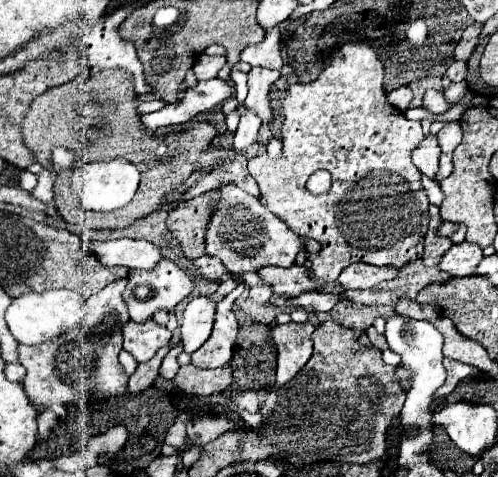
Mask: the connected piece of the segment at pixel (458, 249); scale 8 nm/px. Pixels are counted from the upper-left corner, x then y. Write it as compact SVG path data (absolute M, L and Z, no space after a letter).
M458 243L452 245L440 259L438 269L446 271L452 277L464 277L472 275L472 269L482 261L482 249L474 243Z

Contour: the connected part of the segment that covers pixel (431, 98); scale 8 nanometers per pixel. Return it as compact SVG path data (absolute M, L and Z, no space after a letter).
M430 89L430 91L426 93L424 105L428 105L428 109L430 109L430 111L434 111L435 114L439 114L440 111L446 111L446 109L450 107L450 103L446 103L444 95L442 95L442 93L438 93L438 91L434 91L434 89Z

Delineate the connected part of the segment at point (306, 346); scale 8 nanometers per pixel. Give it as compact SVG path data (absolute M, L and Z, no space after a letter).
M288 323L276 325L272 329L272 339L278 349L278 365L276 365L276 381L270 391L286 385L310 359L312 341L310 335L316 327L310 323Z

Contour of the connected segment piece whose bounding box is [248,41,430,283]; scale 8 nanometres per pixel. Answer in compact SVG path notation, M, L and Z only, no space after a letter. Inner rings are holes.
M348 41L340 47L340 51L336 53L334 61L324 69L324 73L312 81L312 83L294 83L288 87L288 95L282 103L282 115L284 115L284 125L282 125L282 143L284 143L284 149L282 149L282 155L278 159L268 159L268 157L254 157L248 161L248 173L254 177L258 189L260 189L260 201L274 213L278 215L284 223L290 225L290 229L294 229L296 233L304 235L306 239L316 239L320 243L320 251L316 255L308 255L308 259L314 263L312 271L314 275L320 279L320 281L326 281L326 283L334 283L340 275L340 271L346 267L346 265L352 265L352 263L358 263L358 261L364 261L364 263L370 263L370 265L394 265L394 267L404 267L408 263L414 263L418 259L418 241L424 239L426 231L428 231L428 197L426 197L426 191L422 187L422 181L420 181L420 171L414 167L410 155L412 151L422 143L422 127L418 121L408 121L404 117L404 113L400 109L394 109L394 105L388 103L386 99L386 93L384 93L384 87L382 87L382 79L384 79L384 67L380 63L380 59L376 57L376 53L366 45L366 43L358 43L358 41ZM316 169L326 169L330 171L332 175L332 189L330 193L324 193L324 195L310 195L306 191L306 181L308 177L312 175L312 171Z

